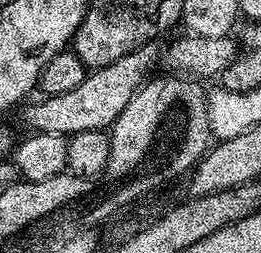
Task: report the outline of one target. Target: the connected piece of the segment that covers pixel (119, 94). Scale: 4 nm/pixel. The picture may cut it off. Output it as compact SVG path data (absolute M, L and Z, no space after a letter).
M159 40L146 41L134 51L122 55L122 59L114 59L101 69L93 69L74 87L74 91L66 91L66 95L45 96L41 105L23 106L24 121L29 130L42 133L63 133L71 135L82 131L108 131L112 124L122 115L126 103L140 86L153 76L152 68L158 65L162 57L162 45Z

